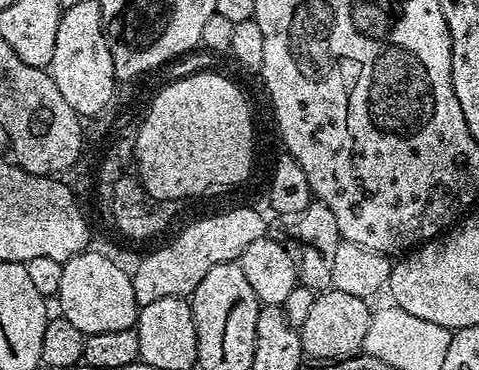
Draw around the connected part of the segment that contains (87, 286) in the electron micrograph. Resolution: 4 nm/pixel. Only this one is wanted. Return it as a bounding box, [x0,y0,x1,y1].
[56,251,139,334]

